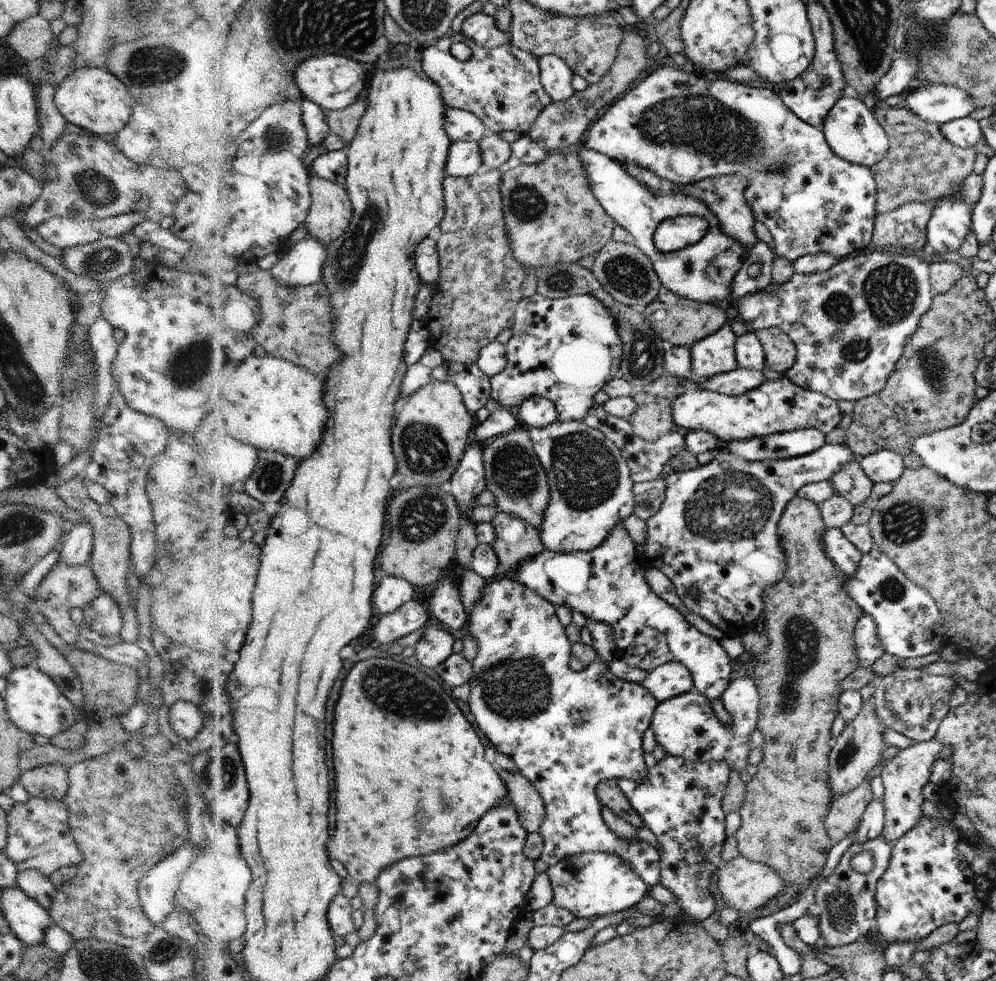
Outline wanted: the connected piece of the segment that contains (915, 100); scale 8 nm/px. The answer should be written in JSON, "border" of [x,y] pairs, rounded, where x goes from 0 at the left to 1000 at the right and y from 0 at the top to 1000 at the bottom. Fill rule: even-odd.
{"border":[[[920,85],[908,97],[908,106],[928,124],[943,127],[973,119],[979,111],[976,100],[968,91],[940,85]]]}

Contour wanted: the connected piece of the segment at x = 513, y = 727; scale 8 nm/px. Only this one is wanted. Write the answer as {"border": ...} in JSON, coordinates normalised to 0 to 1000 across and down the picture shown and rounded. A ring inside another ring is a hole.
{"border":[[[513,586],[490,594],[484,610],[471,626],[470,644],[479,654],[478,671],[473,675],[475,688],[469,714],[478,740],[494,757],[497,765],[512,771],[521,788],[530,793],[544,811],[548,832],[540,848],[544,850],[545,864],[542,877],[550,883],[560,881],[569,873],[587,869],[619,871],[647,897],[647,901],[663,902],[662,867],[642,854],[627,856],[610,845],[604,835],[603,820],[598,801],[606,794],[630,793],[645,795],[651,791],[647,777],[645,750],[662,716],[646,698],[621,692],[614,687],[610,675],[598,671],[584,684],[572,683],[572,652],[558,626],[556,618],[534,600],[528,599]]]}

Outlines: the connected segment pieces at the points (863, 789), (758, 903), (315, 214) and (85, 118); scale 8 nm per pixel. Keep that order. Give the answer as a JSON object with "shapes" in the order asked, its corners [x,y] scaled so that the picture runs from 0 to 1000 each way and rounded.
{"shapes":[[[[867,795],[865,799],[849,809],[836,812],[833,830],[829,832],[829,843],[831,852],[837,859],[845,858],[849,852],[853,852],[860,845],[876,814],[873,795]]],[[[742,872],[728,879],[723,885],[720,905],[729,925],[739,928],[742,934],[765,926],[772,917],[784,912],[788,905],[787,896],[770,881],[755,879],[750,874]]],[[[313,180],[314,212],[307,226],[310,241],[319,242],[328,251],[337,247],[353,228],[355,207],[345,189]]],[[[77,69],[57,90],[54,102],[58,114],[70,126],[76,126],[94,138],[120,135],[129,126],[138,105],[132,94],[129,94],[128,87],[122,86],[111,73],[106,73],[105,69]]]]}

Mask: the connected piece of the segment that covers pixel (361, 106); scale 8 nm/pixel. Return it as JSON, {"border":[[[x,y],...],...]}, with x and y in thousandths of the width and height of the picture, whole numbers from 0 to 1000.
{"border":[[[365,98],[345,112],[326,112],[328,121],[335,136],[343,139],[349,146],[353,146],[359,139],[365,116],[369,114],[369,102]]]}

